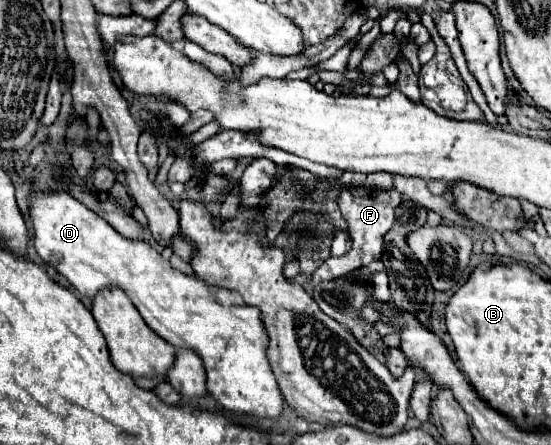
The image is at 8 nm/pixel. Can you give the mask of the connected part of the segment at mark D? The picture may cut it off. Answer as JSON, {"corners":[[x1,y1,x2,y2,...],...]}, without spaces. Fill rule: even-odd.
{"corners":[[67,192,33,196,31,218,35,226,35,250,43,258,43,262,63,274,73,284,73,288,87,298,95,298,99,290,105,290,109,286,119,286,131,298,131,302,155,334,159,334,175,350,191,350,199,354,207,372,207,390,223,406,223,410,249,414,259,420,279,420,283,416,285,400,281,396,279,384,275,382,275,374,265,352,269,340,261,320,261,312,257,308,245,306,241,296,235,292,207,286,195,276,185,276,183,272,173,270,171,264,163,260,149,242,133,242,123,238,103,218,99,218,93,210,87,210,87,206,83,206]]}

